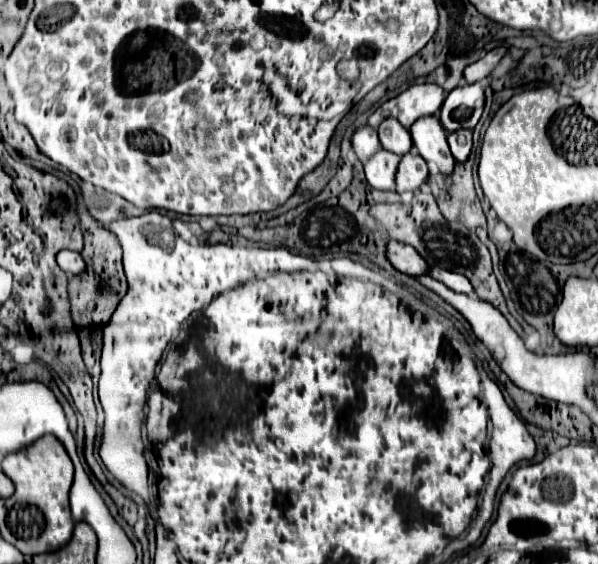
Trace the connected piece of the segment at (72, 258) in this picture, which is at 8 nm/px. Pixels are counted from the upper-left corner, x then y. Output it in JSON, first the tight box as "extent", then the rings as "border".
{"extent":[56,250,84,276],"border":[[[62,250],[58,256],[56,256],[60,268],[68,274],[68,276],[74,276],[74,274],[80,274],[84,270],[84,260],[80,256],[80,252],[72,252],[72,250]]]}

